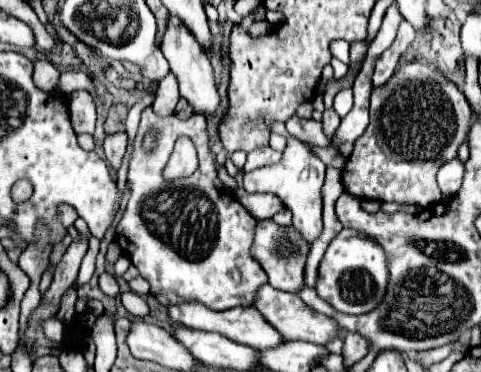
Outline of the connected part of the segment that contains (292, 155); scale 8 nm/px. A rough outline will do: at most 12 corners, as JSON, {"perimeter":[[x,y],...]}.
{"perimeter":[[283,122],[279,164],[243,174],[247,192],[271,192],[313,242],[323,230],[325,164]]}

